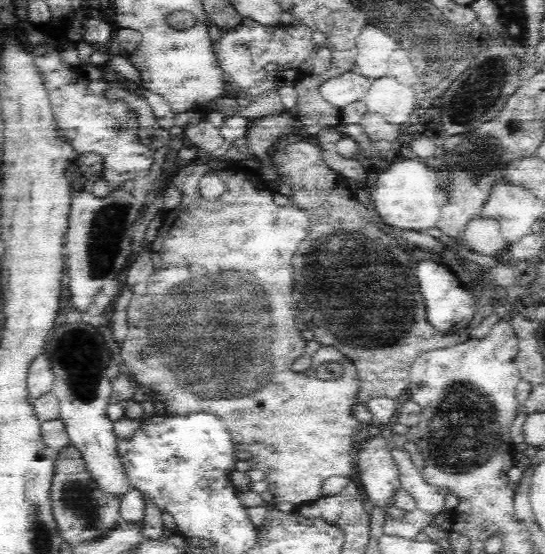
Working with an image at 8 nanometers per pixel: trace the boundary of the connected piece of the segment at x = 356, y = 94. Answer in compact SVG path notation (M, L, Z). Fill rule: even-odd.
M346 72L340 74L336 78L330 78L322 84L320 94L324 98L324 102L336 106L336 108L344 108L356 100L362 100L368 92L370 92L372 80L366 76L358 76L356 72Z

